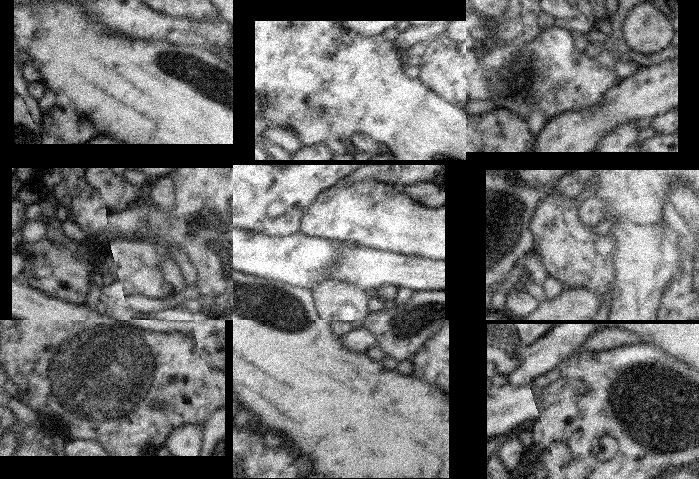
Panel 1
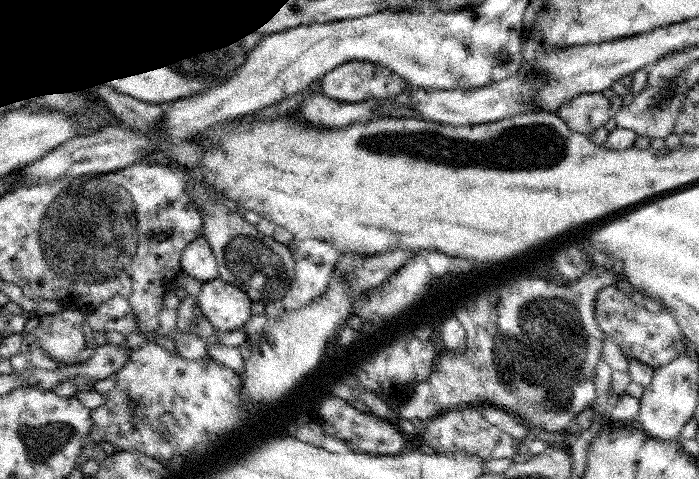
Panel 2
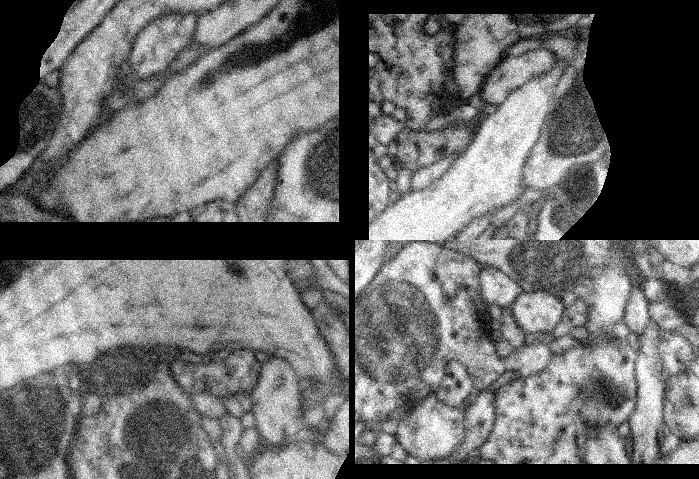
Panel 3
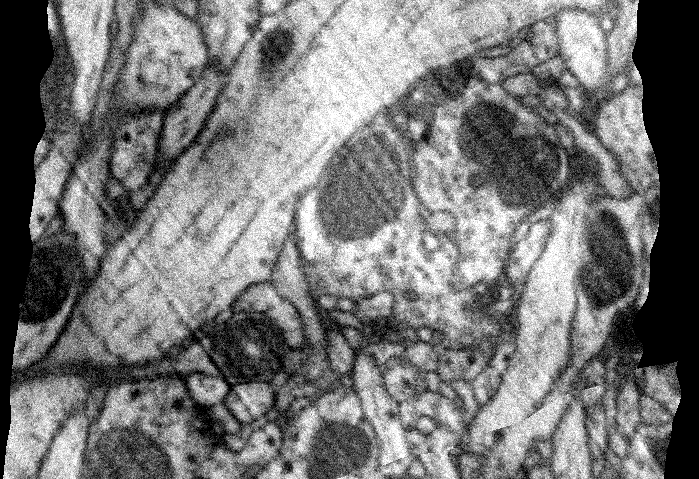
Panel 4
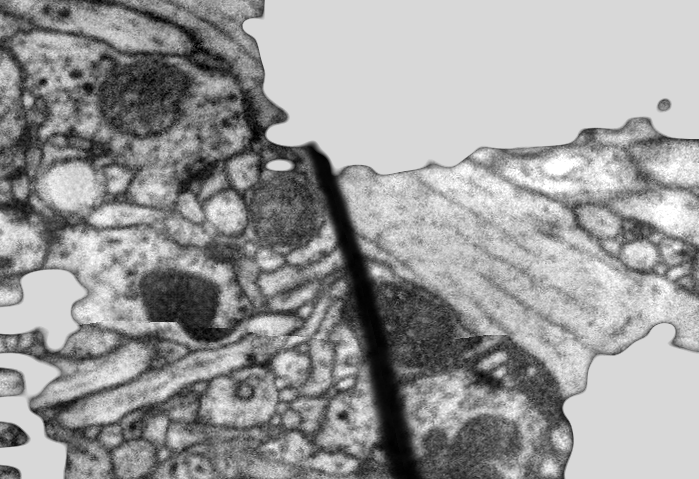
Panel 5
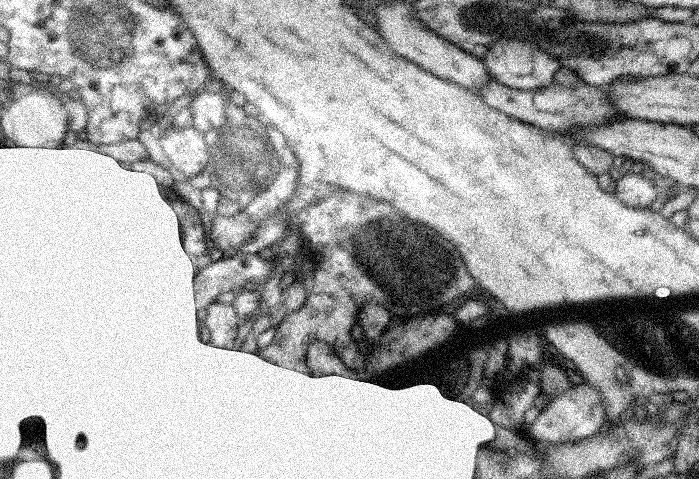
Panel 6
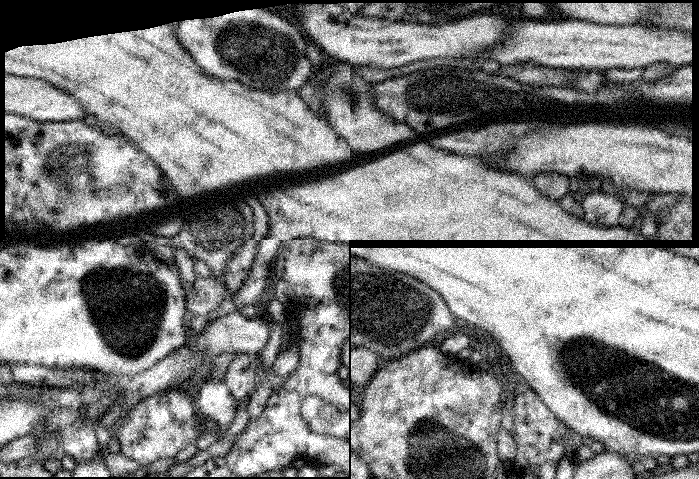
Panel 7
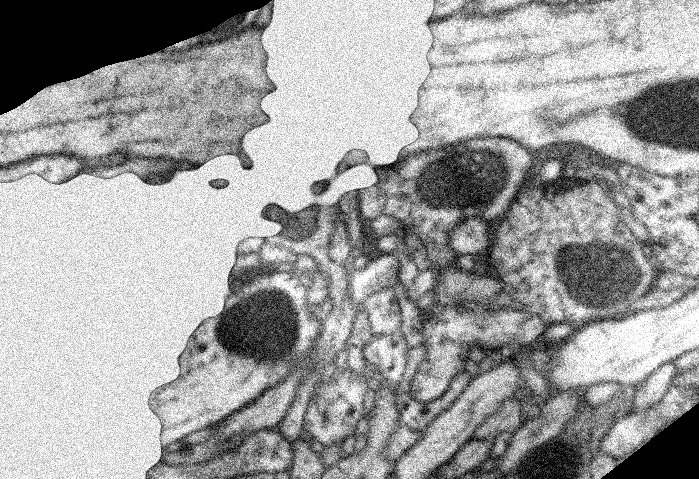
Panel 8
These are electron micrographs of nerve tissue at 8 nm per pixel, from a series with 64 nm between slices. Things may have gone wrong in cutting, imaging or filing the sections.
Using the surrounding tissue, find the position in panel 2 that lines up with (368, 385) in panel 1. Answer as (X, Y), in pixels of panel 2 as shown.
(645, 178)

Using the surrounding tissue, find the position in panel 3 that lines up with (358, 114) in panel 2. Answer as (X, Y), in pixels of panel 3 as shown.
(171, 74)

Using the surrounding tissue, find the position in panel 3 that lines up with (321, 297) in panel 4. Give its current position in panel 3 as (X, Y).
(641, 244)

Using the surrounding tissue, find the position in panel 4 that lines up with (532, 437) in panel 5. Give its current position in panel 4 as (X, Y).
(485, 99)

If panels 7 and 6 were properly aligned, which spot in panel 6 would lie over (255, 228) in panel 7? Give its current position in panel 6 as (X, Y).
(280, 174)

